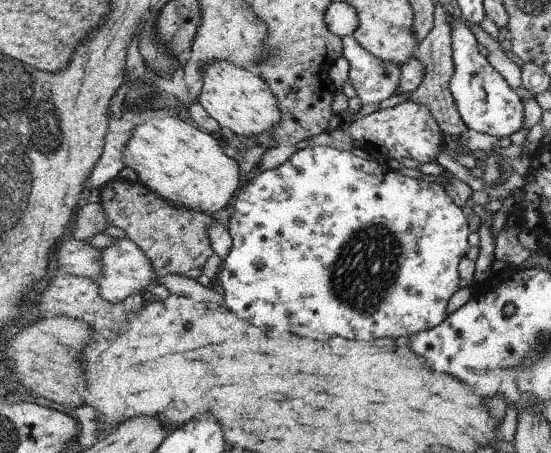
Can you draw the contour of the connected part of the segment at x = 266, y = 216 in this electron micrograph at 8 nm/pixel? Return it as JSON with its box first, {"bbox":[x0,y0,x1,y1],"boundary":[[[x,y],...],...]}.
{"bbox":[217,146,471,341],"boundary":[[[330,146],[300,147],[285,163],[258,173],[245,180],[231,202],[232,213],[228,231],[232,239],[229,254],[223,256],[223,269],[217,280],[223,289],[223,303],[239,319],[256,326],[271,326],[282,331],[291,331],[301,337],[347,337],[357,341],[373,341],[379,337],[409,337],[438,326],[448,318],[447,303],[459,287],[459,262],[469,251],[467,237],[471,233],[467,214],[457,207],[446,194],[444,187],[423,178],[410,178],[386,168],[383,162],[372,157],[362,158],[353,152],[340,151]]]}

